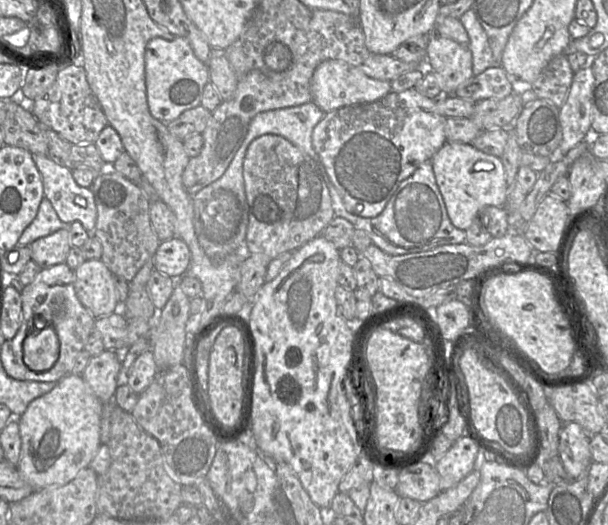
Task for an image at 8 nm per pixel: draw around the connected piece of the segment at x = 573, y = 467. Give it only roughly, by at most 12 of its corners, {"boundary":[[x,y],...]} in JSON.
{"boundary":[[563,423],[558,452],[572,478],[591,465],[590,437],[580,425]]}

